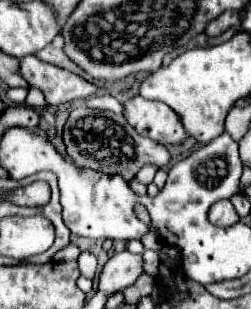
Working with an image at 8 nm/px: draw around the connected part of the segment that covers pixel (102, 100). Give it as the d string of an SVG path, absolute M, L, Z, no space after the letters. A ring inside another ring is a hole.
M93 95L85 101L85 105L91 109L107 109L107 111L115 111L115 113L123 115L123 105L111 95Z

